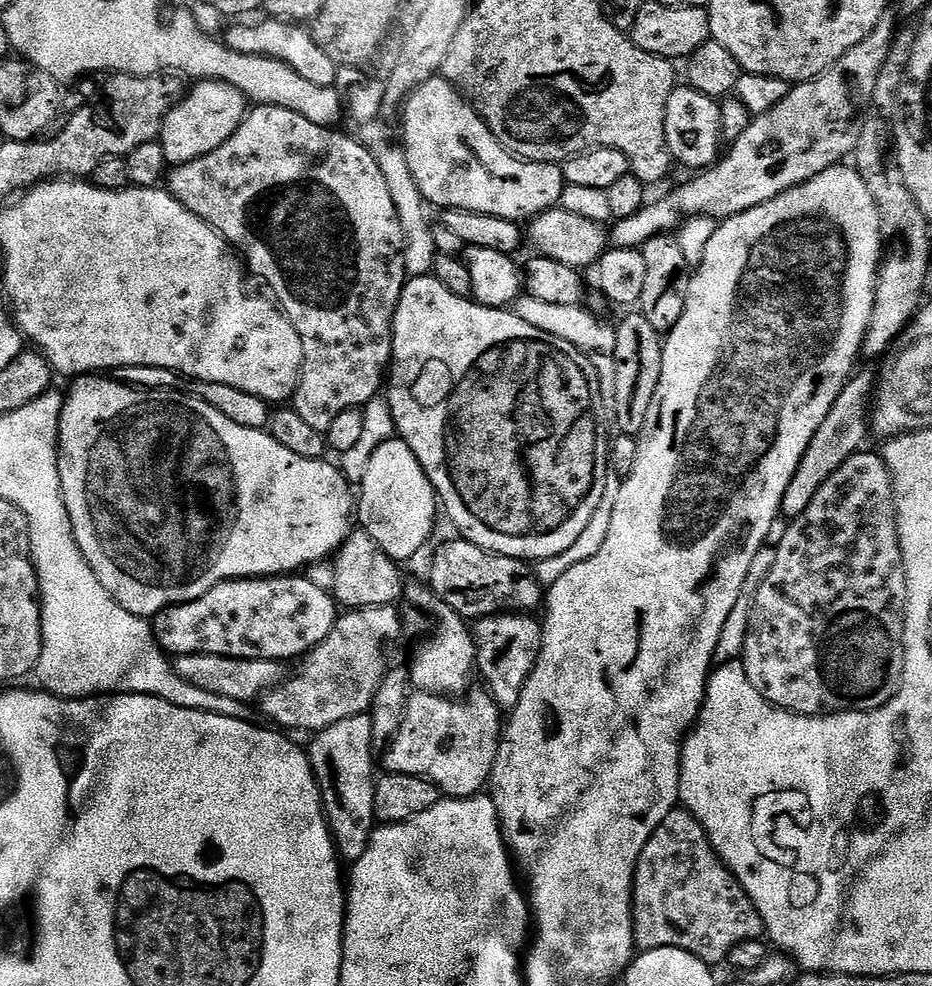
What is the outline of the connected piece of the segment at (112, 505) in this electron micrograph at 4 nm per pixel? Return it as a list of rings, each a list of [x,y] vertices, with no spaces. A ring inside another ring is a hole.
[[[108,374],[77,376],[71,381],[72,389],[64,396],[64,409],[60,415],[60,431],[72,432],[72,472],[61,471],[60,485],[70,514],[74,538],[94,570],[98,582],[130,614],[145,618],[155,618],[174,604],[185,604],[194,598],[202,598],[214,586],[237,578],[257,576],[282,576],[296,574],[307,564],[316,564],[333,555],[338,548],[336,540],[336,468],[328,458],[315,460],[302,458],[286,450],[282,442],[272,437],[271,431],[238,426],[230,422],[226,414],[214,410],[196,396],[185,396],[183,392],[173,392],[162,388],[131,388],[120,380],[111,380]]]

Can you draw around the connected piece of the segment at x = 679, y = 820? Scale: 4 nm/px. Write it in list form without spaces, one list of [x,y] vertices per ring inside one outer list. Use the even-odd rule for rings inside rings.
[[[677,806],[672,809],[670,815],[662,822],[662,826],[658,826],[658,830],[654,830],[650,842],[646,842],[646,850],[642,850],[642,858],[638,858],[636,878],[632,883],[632,921],[634,922],[637,949],[648,952],[660,947],[677,947],[678,950],[688,951],[690,954],[696,955],[702,962],[711,966],[717,966],[720,963],[723,965],[728,959],[730,950],[734,950],[734,946],[738,946],[738,942],[759,940],[765,935],[762,914],[758,914],[747,887],[739,884],[734,878],[732,871],[725,866],[720,855],[712,848],[710,838],[706,834],[704,827],[698,822],[698,818],[694,818],[692,813],[683,806]]]

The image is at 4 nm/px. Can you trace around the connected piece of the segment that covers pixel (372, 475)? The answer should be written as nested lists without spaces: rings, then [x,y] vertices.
[[[397,436],[391,439],[370,456],[362,480],[358,520],[388,557],[403,562],[416,555],[429,540],[440,503],[433,484],[409,444]]]

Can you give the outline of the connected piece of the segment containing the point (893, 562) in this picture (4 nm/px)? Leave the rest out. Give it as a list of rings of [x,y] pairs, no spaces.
[[[861,450],[852,456],[826,482],[822,482],[822,490],[814,494],[814,502],[806,506],[806,510],[794,521],[787,525],[780,544],[775,545],[776,557],[774,558],[774,570],[762,582],[762,586],[756,595],[756,601],[752,607],[750,626],[746,634],[746,642],[742,653],[742,663],[754,690],[762,694],[777,708],[785,708],[787,712],[797,712],[800,716],[826,716],[833,712],[869,712],[878,710],[898,694],[902,674],[904,673],[904,619],[906,618],[906,606],[903,602],[896,604],[864,604],[864,592],[880,592],[884,588],[884,572],[903,573],[904,559],[900,549],[900,535],[896,525],[896,503],[894,502],[894,490],[890,470],[886,466],[883,455],[867,450]]]

